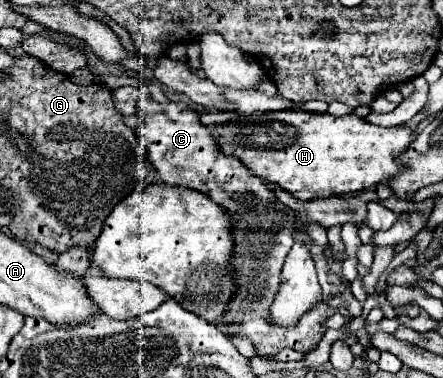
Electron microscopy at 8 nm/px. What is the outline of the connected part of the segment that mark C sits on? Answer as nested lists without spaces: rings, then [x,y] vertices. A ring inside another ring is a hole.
[[[142,99],[138,107],[142,125],[135,128],[135,133],[146,139],[148,159],[156,167],[160,179],[166,185],[188,187],[208,195],[230,215],[230,235],[234,241],[230,255],[234,295],[228,301],[226,313],[218,321],[220,329],[228,337],[250,339],[258,357],[266,361],[272,361],[272,357],[284,347],[300,353],[314,351],[326,331],[324,321],[338,313],[336,307],[330,307],[326,301],[318,301],[300,317],[294,327],[278,327],[270,321],[270,303],[276,299],[280,289],[284,257],[294,243],[294,223],[298,219],[296,211],[280,203],[268,185],[250,173],[244,163],[240,163],[240,159],[222,155],[214,137],[208,133],[206,125],[200,123],[198,113],[190,105],[182,101],[160,105],[154,99]]]

